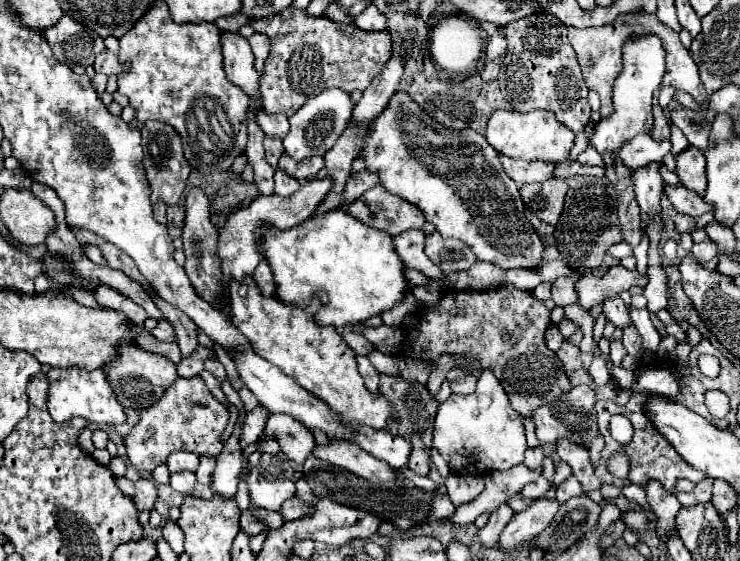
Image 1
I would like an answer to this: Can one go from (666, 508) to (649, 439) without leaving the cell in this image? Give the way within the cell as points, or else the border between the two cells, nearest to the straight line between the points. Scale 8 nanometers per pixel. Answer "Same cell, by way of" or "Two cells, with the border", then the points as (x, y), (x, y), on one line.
Two cells, with the border (645, 488), (648, 479), (657, 479), (658, 481), (661, 481), (664, 484), (666, 491), (674, 492)

